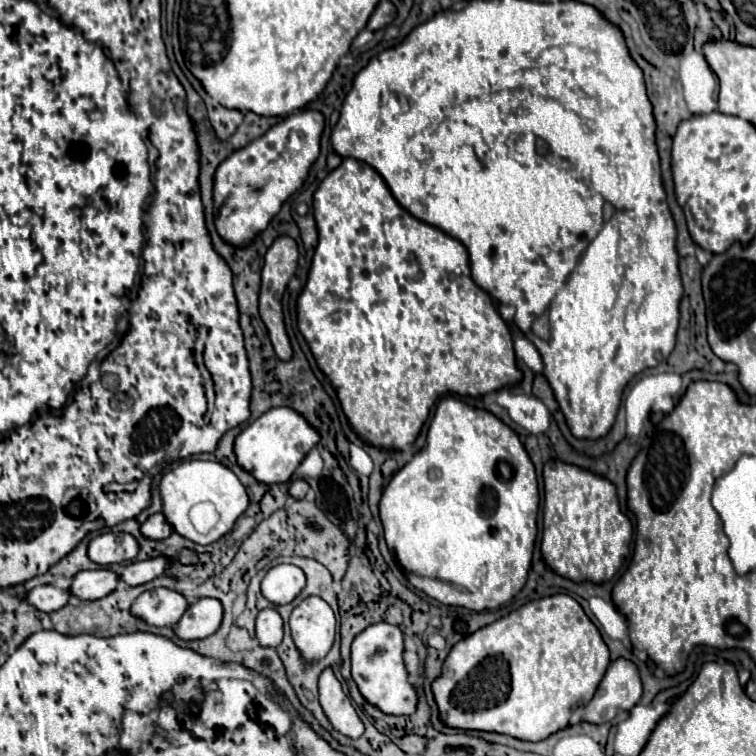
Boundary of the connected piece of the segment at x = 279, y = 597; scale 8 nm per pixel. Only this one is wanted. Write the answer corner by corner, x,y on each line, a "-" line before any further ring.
276,565
262,579
262,595
272,605
286,605
298,597
306,585
306,575
296,565

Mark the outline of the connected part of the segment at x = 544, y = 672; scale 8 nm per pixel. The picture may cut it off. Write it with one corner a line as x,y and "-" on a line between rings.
552,595
522,605
506,617
454,643
438,679
432,681
438,717
446,727
502,733
522,741
542,741
564,729
574,709
592,699
610,663
610,653
596,625
568,595

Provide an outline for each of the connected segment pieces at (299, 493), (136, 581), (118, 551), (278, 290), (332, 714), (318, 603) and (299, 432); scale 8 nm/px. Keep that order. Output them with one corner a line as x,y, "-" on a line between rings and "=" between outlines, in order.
296,479
296,481
292,481
290,485
288,485
288,497
292,497
292,499
304,499
304,495
310,491
310,487
308,487
308,483
306,481
302,481
302,479
=
146,559
146,561
136,561
136,563
126,565
124,571
118,575
118,579
130,587
136,587
160,575
164,575
164,563
160,563
160,559
=
102,533
88,543
88,557
98,565
112,565
134,559
138,543
128,533
=
278,237
272,247
266,251
266,257
264,257
264,267
262,267
262,285
260,285
260,299
258,299
258,309
260,309
260,317
268,329
268,337
274,345
274,351
280,359
290,359
292,357
292,347
290,347
290,341
288,341
288,335
286,335
286,329
284,329
284,319
282,319
282,295
284,295
284,289
290,281
290,277
294,275
296,271
296,265
298,265
298,245
292,237
=
326,669
320,675
320,705
338,733
350,739
358,739
364,733
364,725
358,719
356,709
352,707
348,695
342,691
342,685
334,677
332,669
=
320,597
304,599
290,615
290,631
300,657
314,665
330,651
336,633
336,619
=
274,407
238,433
234,439
234,453
238,465
252,473
260,483
286,483
318,439
316,429
310,427
300,413
288,407

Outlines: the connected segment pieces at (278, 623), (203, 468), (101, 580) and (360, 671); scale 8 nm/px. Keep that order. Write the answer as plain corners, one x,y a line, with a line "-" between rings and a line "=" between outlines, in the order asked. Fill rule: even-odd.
264,609
256,617
256,639
262,647
278,647
282,641
282,617
274,609
=
192,459
186,463
180,463
176,469
168,471
162,479
160,479
160,497
162,497
162,513
166,517
166,521
172,525
172,529
182,535
184,539
190,539
192,543
198,545
210,545
214,541
218,541
222,535
226,535
236,519
248,509
248,493
244,489
244,485
236,479
236,475
224,467
222,463
216,461
202,461
202,459
-
200,501
212,501
220,513
220,521
206,533
198,533
188,517
190,507
194,507
=
96,569
96,571
80,571
74,575
70,583
70,595
78,599
102,599
110,591
114,591
118,579
112,571
=
376,623
372,627
366,627
352,641
352,679
358,685
362,697
386,715
410,715
416,711
418,697
414,687
408,683
402,651
402,631
390,623

